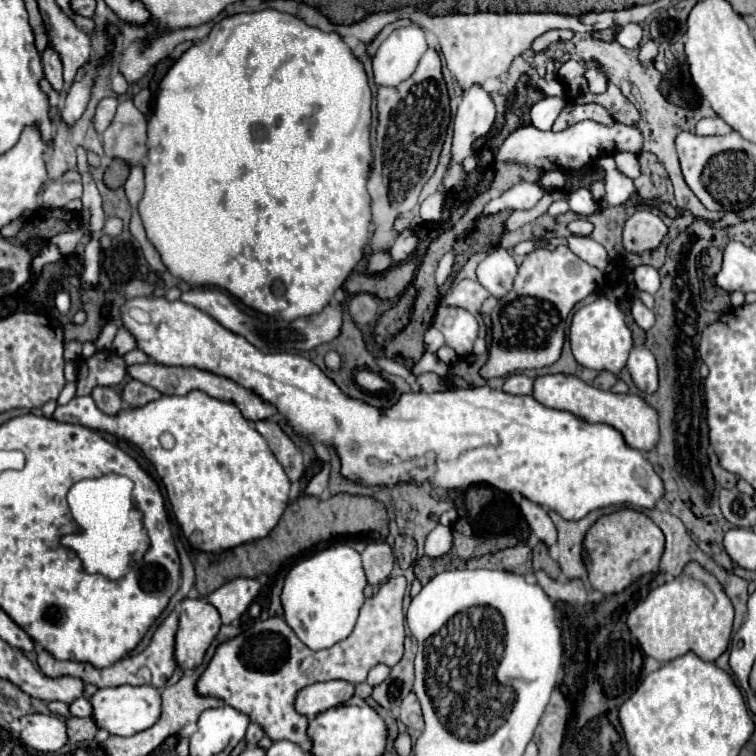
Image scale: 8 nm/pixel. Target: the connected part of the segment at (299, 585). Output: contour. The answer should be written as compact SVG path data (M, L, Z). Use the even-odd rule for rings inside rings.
M338 544L320 550L314 556L298 562L288 572L282 590L284 620L308 648L330 648L352 632L364 604L364 586L366 576L360 554L352 546Z

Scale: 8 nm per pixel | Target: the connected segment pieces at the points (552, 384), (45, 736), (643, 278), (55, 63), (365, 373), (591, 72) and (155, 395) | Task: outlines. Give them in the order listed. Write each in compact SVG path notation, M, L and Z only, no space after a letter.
M550 374L550 376L538 376L534 380L532 396L548 408L570 412L570 414L574 414L574 416L578 416L578 418L582 418L590 424L608 424L608 426L616 428L624 436L624 440L630 448L648 452L658 442L658 416L656 416L656 410L650 408L636 394L612 394L612 392L594 388L594 386L582 382L576 376Z
M28 714L20 718L20 738L38 752L54 752L66 744L66 724L52 714Z
M638 266L634 270L634 280L638 290L646 290L650 294L656 294L660 288L660 274L652 266Z
M50 44L42 52L42 64L44 64L44 72L46 72L46 78L48 78L50 86L60 96L64 96L66 90L64 90L64 80L62 80L62 60L60 60L58 52Z
M360 370L356 374L356 384L360 388L368 390L368 392L380 392L380 390L386 390L388 388L388 382L380 374L376 374L372 370Z
M588 66L586 76L588 76L588 82L590 82L590 90L592 92L604 92L606 90L606 76L604 76L602 70Z
M130 380L130 382L122 388L122 394L120 394L120 398L122 398L130 408L140 408L140 406L152 402L152 400L158 400L160 396L162 396L162 394L160 394L156 388L146 386L146 384L138 382L138 380Z

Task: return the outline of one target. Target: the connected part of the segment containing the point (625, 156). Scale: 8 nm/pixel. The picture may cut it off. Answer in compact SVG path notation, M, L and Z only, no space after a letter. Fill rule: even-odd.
M616 152L614 160L616 160L618 170L622 174L626 174L628 178L640 176L640 164L638 164L638 156L634 152Z

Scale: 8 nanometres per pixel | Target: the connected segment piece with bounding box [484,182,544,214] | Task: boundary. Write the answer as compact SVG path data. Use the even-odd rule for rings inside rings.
M520 182L516 186L512 186L508 192L504 192L500 198L490 200L484 206L484 214L496 214L500 210L528 210L532 208L540 196L544 194L544 188L538 184L530 184L530 182Z

